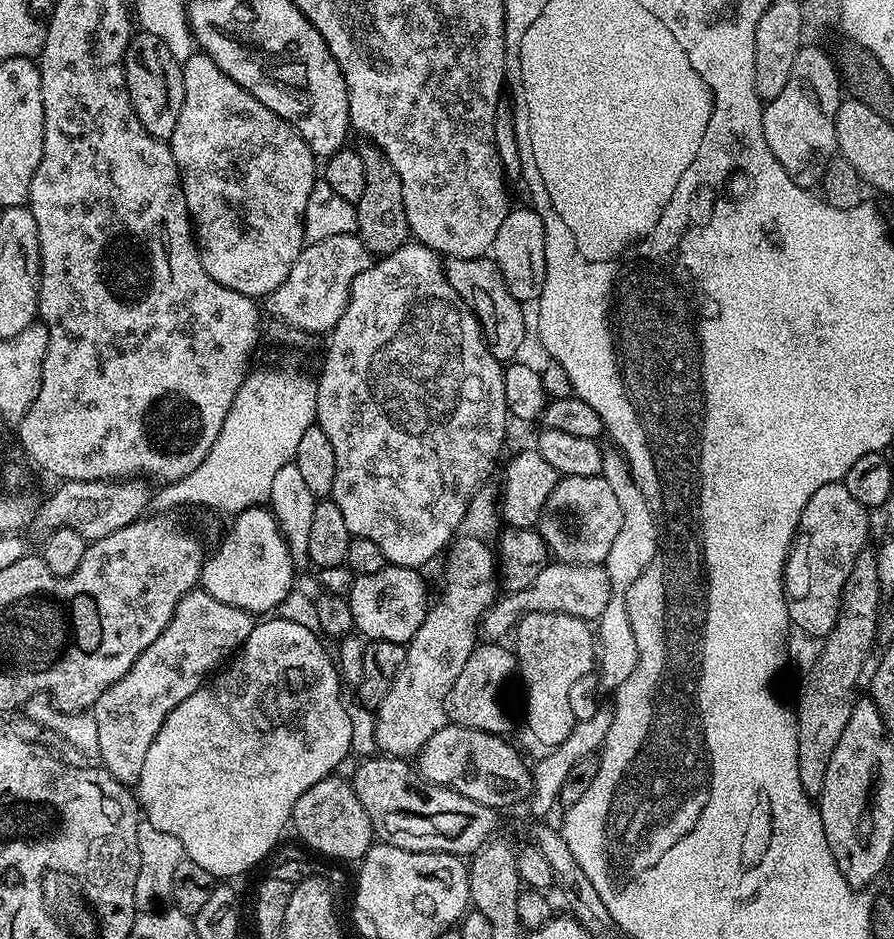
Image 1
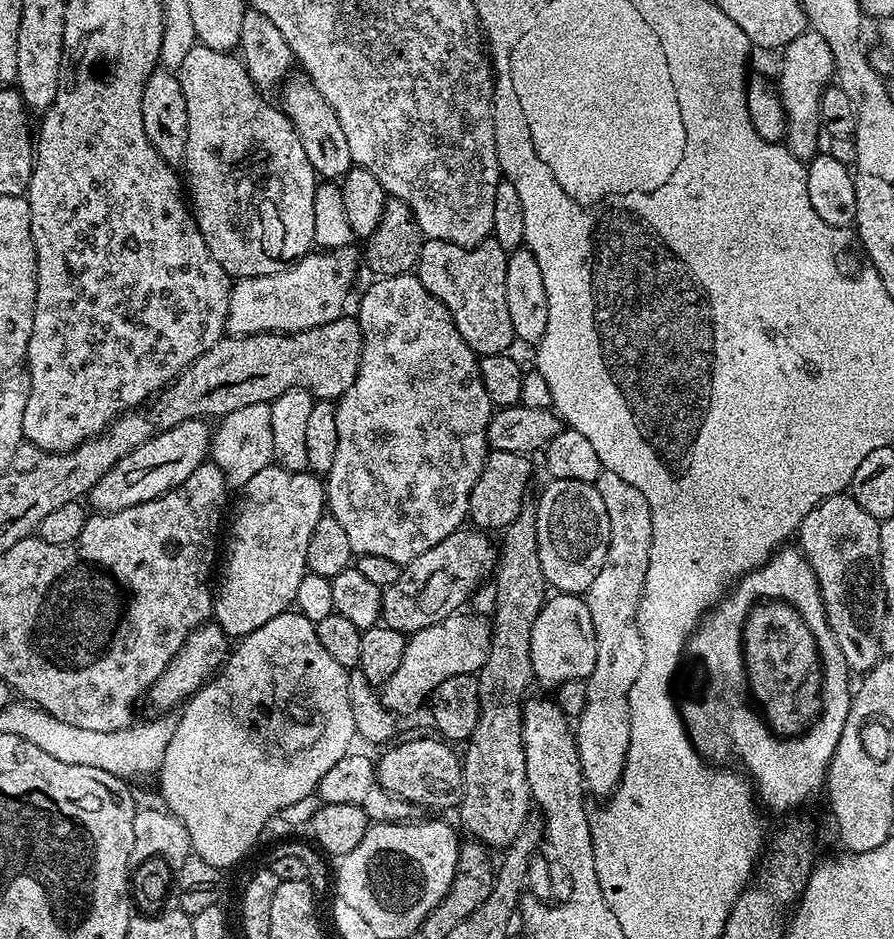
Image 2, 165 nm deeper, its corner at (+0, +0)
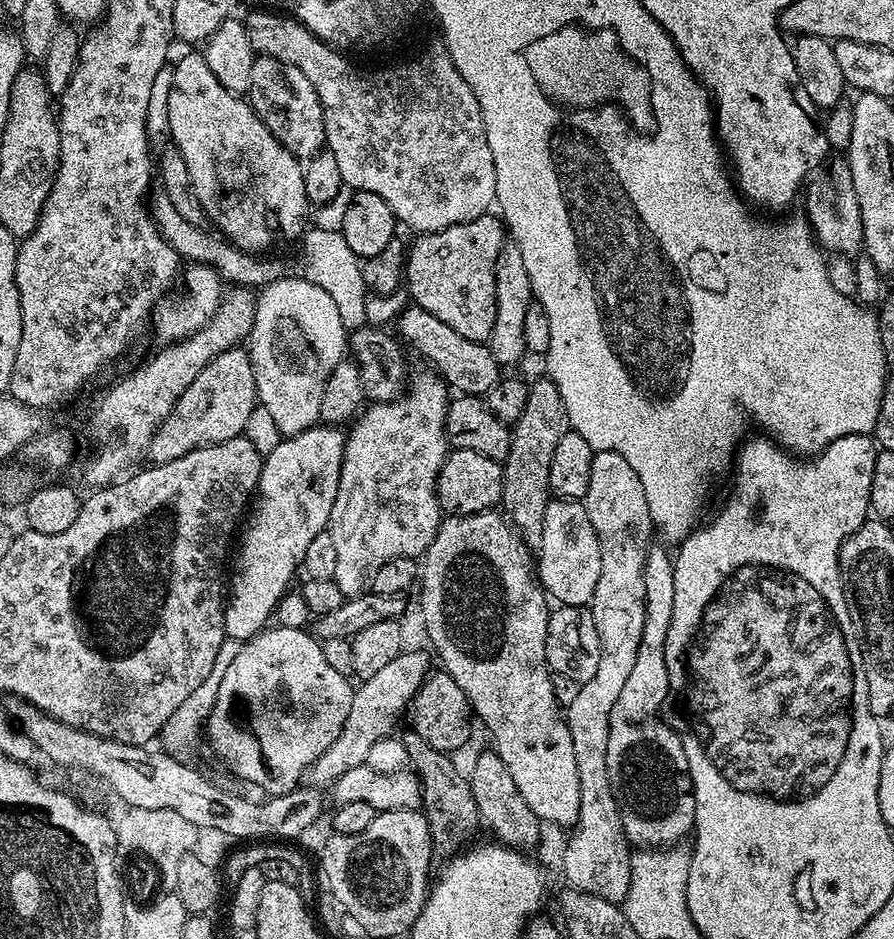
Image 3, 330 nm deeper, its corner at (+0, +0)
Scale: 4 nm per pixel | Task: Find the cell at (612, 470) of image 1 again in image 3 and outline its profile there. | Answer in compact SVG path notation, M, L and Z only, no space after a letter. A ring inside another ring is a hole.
M598 452L593 455L590 486L586 486L582 503L602 552L602 574L598 574L598 586L594 586L590 605L600 639L600 657L594 678L581 684L574 702L566 706L574 759L578 762L578 819L564 852L564 876L569 889L623 902L630 888L634 852L622 830L622 818L608 785L606 738L610 734L610 710L614 710L614 702L618 702L618 693L634 667L638 642L642 640L646 614L642 570L654 540L654 525L642 482L638 482L638 474L634 474L622 454Z

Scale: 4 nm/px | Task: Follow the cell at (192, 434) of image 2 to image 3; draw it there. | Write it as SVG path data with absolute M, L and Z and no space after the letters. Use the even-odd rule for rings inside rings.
M240 346L226 350L209 362L198 378L190 382L190 386L186 386L174 410L170 410L167 418L156 428L147 445L146 456L149 456L151 463L161 464L203 445L243 435L246 422L250 422L250 410L257 407L254 370L247 351Z

